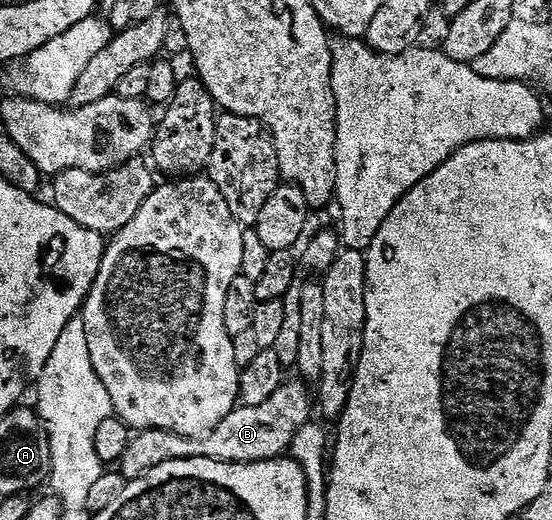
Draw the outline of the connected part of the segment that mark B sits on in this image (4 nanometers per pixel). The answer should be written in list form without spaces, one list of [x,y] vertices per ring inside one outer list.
[[[289,379],[262,406],[237,406],[233,412],[206,436],[180,436],[177,432],[163,432],[157,428],[141,431],[128,441],[126,454],[118,462],[125,481],[137,480],[162,462],[186,458],[210,458],[227,464],[253,464],[259,460],[283,457],[291,449],[294,434],[312,419],[314,396],[308,393],[309,385],[299,379]]]

